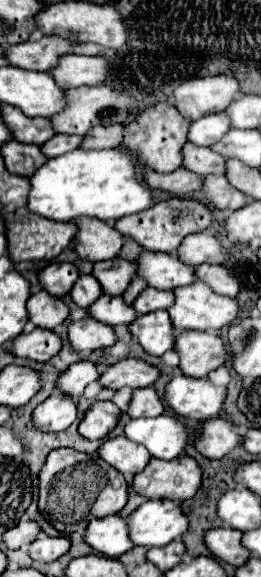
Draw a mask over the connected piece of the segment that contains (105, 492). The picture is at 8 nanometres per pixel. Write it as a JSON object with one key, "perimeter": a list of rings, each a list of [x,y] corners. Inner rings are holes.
{"perimeter":[[[72,448],[52,450],[40,470],[40,500],[38,510],[60,532],[72,532],[72,524],[118,514],[128,502],[128,484],[124,476],[108,466],[98,456],[78,452]]]}

